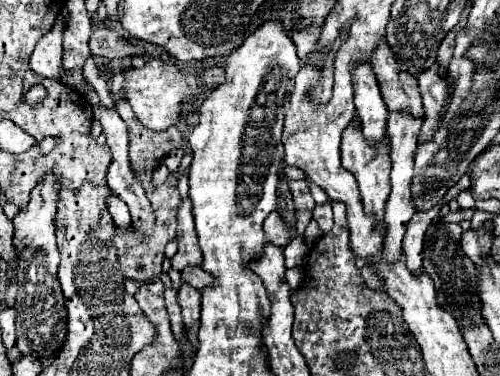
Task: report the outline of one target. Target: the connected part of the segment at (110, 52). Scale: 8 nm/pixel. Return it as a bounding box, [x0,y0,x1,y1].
[89,27,143,59]

